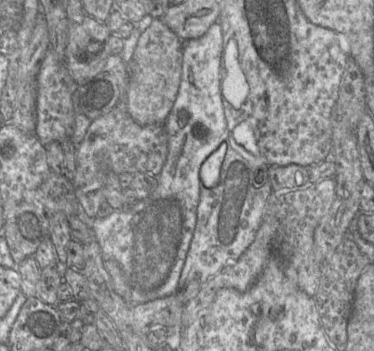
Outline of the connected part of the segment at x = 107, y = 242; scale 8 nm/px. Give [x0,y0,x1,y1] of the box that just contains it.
[91,20,228,307]

